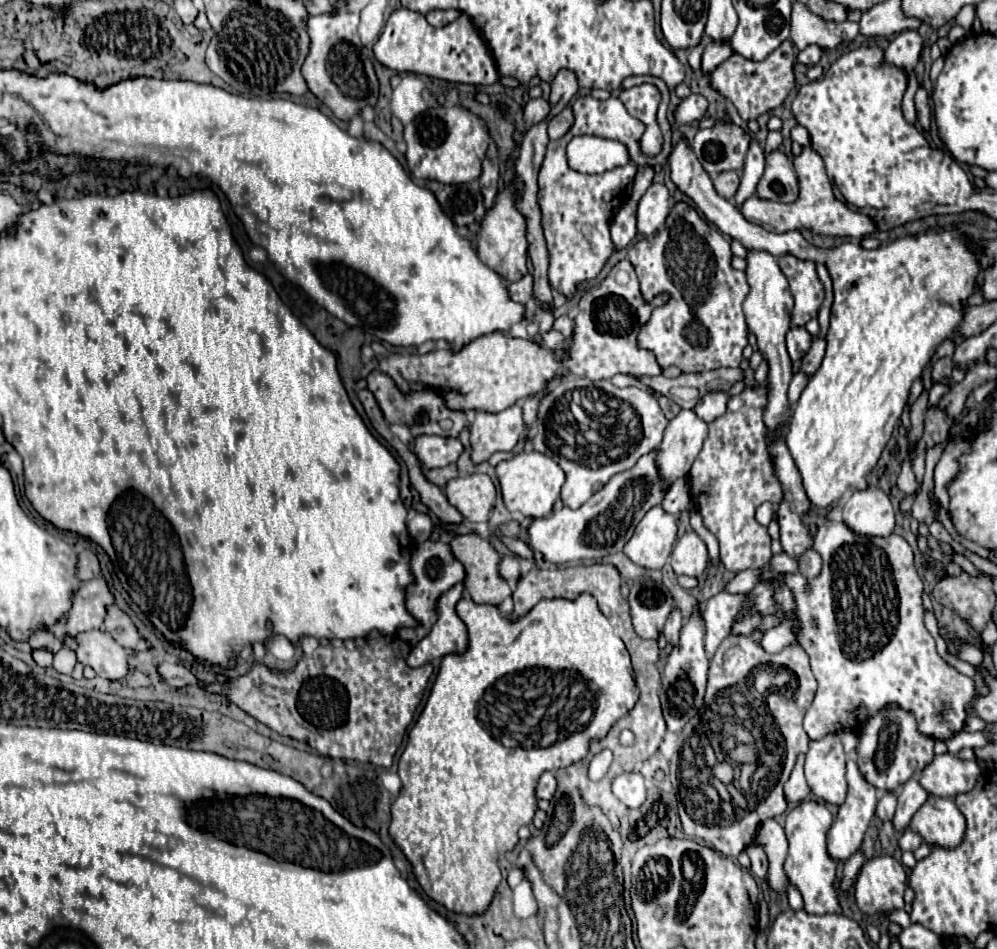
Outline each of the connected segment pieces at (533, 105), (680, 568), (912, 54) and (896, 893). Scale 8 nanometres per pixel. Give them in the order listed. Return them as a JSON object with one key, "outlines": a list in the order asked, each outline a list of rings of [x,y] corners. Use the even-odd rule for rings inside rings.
{"outlines":[[[[537,98],[537,100],[529,100],[523,112],[525,112],[525,122],[533,126],[533,124],[543,122],[543,120],[549,116],[551,106],[549,106],[549,102],[547,102],[547,100]]],[[[687,532],[677,538],[677,544],[671,554],[671,566],[675,574],[699,578],[707,570],[707,564],[709,564],[707,546],[703,544],[699,534]]],[[[905,30],[891,40],[891,44],[885,50],[885,60],[889,64],[903,68],[905,72],[911,72],[919,62],[921,46],[923,46],[923,40],[921,40],[919,32]]],[[[875,856],[863,864],[857,876],[857,906],[867,914],[903,908],[905,888],[905,868],[893,856]]]]}

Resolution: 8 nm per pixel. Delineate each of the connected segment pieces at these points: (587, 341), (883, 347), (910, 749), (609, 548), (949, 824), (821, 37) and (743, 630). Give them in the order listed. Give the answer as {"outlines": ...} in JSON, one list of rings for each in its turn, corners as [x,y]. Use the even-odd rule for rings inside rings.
{"outlines":[[[[621,260],[609,276],[589,294],[581,294],[579,316],[575,326],[575,336],[571,344],[569,372],[585,376],[591,380],[611,378],[619,372],[639,374],[639,376],[659,376],[661,366],[649,350],[637,348],[637,330],[647,322],[651,314],[651,304],[645,304],[639,294],[639,282],[629,260]]],[[[679,140],[673,146],[667,164],[671,168],[671,180],[675,182],[675,186],[685,196],[689,196],[705,214],[705,218],[713,222],[725,236],[739,240],[745,248],[767,250],[773,256],[793,254],[801,260],[823,262],[829,268],[835,300],[831,308],[831,326],[825,338],[825,358],[821,368],[809,378],[785,432],[785,444],[801,472],[803,488],[811,506],[817,510],[827,510],[837,504],[849,488],[867,488],[865,476],[871,474],[883,448],[887,446],[893,428],[905,408],[905,400],[909,398],[909,388],[913,380],[921,376],[935,348],[945,338],[951,338],[961,322],[963,302],[969,294],[975,292],[975,276],[979,270],[975,256],[967,248],[965,232],[961,230],[961,226],[955,226],[953,232],[927,230],[921,236],[897,238],[889,246],[877,250],[865,250],[853,242],[845,242],[833,250],[823,250],[809,244],[801,230],[775,234],[747,222],[737,206],[733,206],[729,200],[721,198],[715,192],[711,178],[707,176],[685,140]]],[[[889,704],[863,726],[863,736],[859,738],[857,748],[861,776],[875,788],[897,792],[913,776],[913,772],[921,772],[933,760],[933,744],[933,738],[917,732],[911,712],[899,708],[897,704]]],[[[655,452],[641,456],[639,462],[609,480],[599,492],[591,496],[581,508],[571,510],[559,506],[553,514],[533,520],[527,528],[527,542],[535,552],[541,552],[551,564],[567,564],[579,560],[601,560],[605,556],[617,554],[623,550],[635,524],[645,516],[645,512],[661,504],[665,490],[661,486],[659,474],[655,470]]],[[[931,794],[919,812],[915,812],[909,828],[921,834],[927,844],[953,848],[963,840],[965,818],[951,798]]],[[[793,2],[791,12],[791,40],[793,44],[803,50],[809,44],[817,44],[821,48],[835,48],[843,40],[853,40],[859,34],[859,24],[855,22],[831,22],[823,20],[809,12],[805,4]]],[[[745,612],[745,616],[733,626],[733,634],[751,634],[757,626],[759,626],[761,616],[751,616],[749,612]]]]}

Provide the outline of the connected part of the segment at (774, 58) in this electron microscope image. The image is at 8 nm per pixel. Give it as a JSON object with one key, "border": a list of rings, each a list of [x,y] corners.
{"border":[[[785,40],[775,52],[771,52],[765,60],[753,62],[737,52],[731,54],[729,60],[717,66],[717,70],[711,74],[711,84],[717,88],[725,98],[729,98],[739,116],[743,120],[753,120],[777,106],[783,104],[787,94],[795,87],[794,64],[796,61],[796,52],[791,40]]]}

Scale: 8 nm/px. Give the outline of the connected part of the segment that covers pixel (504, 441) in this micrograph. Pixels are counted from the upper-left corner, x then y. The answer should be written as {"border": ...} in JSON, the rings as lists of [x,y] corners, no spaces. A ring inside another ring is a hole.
{"border":[[[519,404],[497,414],[477,412],[475,422],[471,424],[471,462],[481,464],[495,452],[513,450],[523,430],[525,424]]]}

